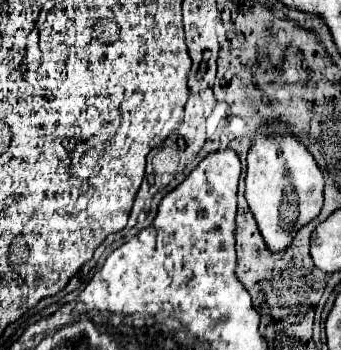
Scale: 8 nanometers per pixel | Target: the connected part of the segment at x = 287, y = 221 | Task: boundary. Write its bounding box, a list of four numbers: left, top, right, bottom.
[245,130,323,252]

